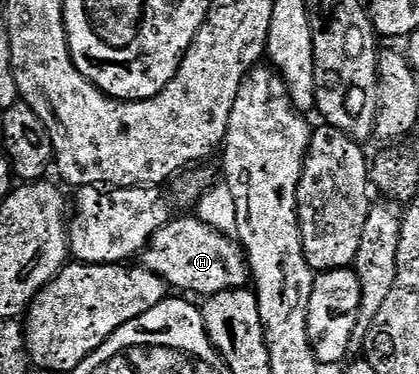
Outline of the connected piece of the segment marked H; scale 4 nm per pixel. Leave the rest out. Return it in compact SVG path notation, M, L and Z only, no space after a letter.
M197 217L171 218L150 239L150 244L140 256L140 263L141 266L158 272L165 279L167 288L174 290L175 287L178 290L175 292L189 293L191 296L209 297L221 291L246 289L252 283L250 260L247 259L242 244L227 232L217 231Z

